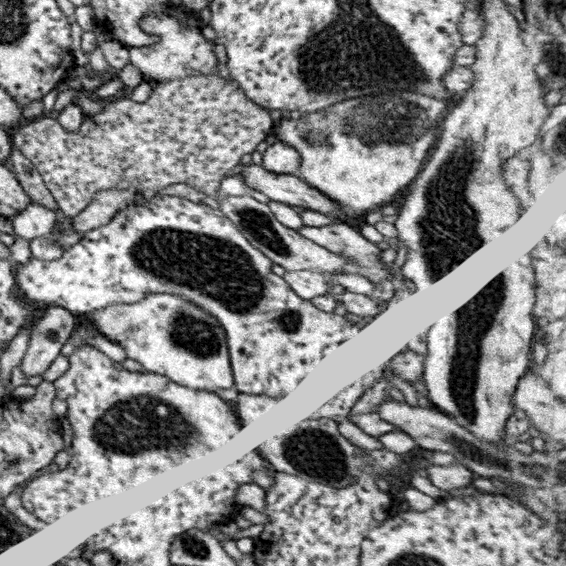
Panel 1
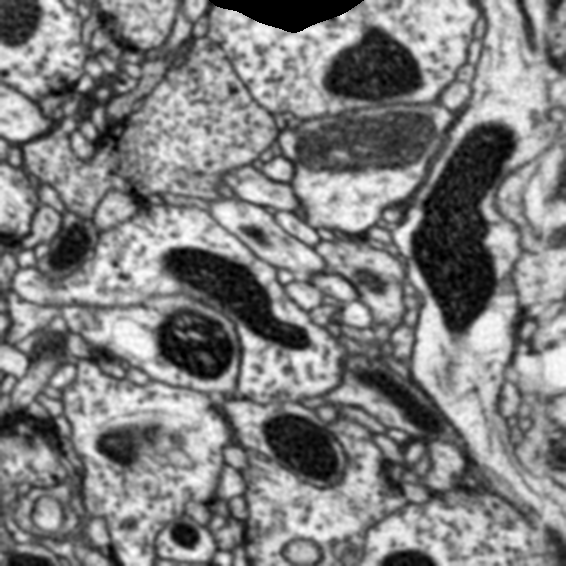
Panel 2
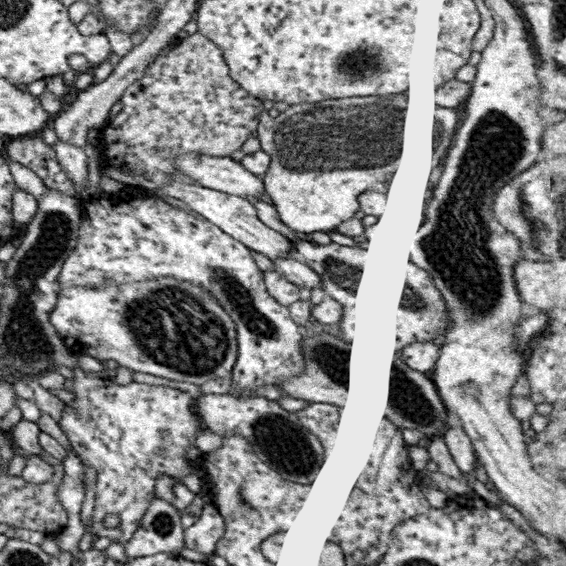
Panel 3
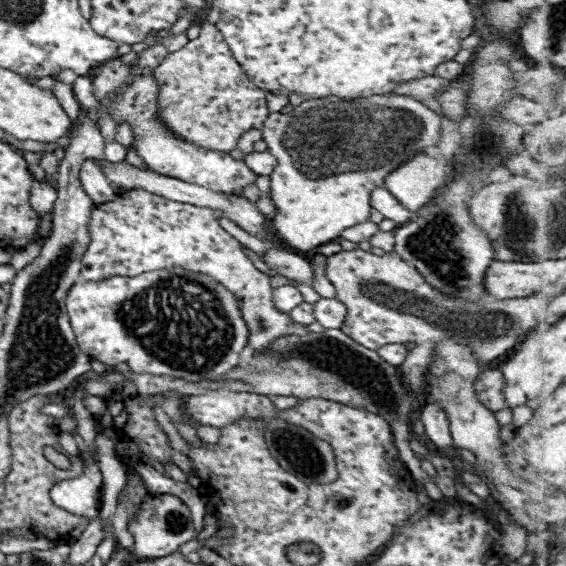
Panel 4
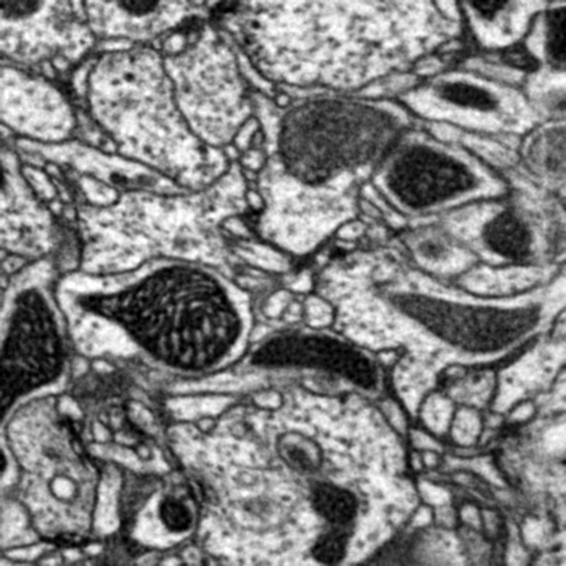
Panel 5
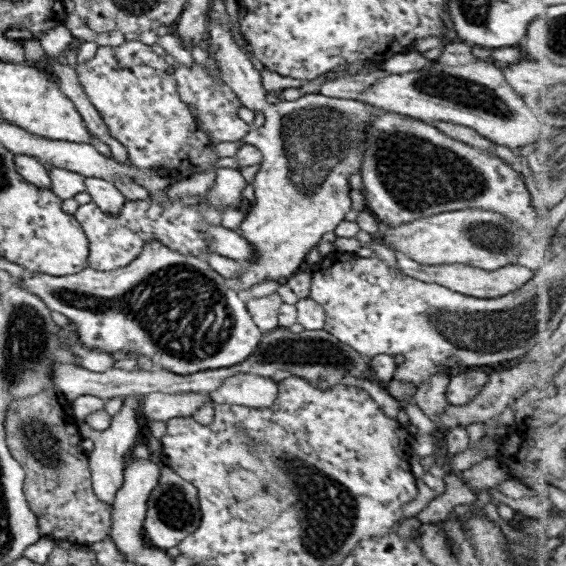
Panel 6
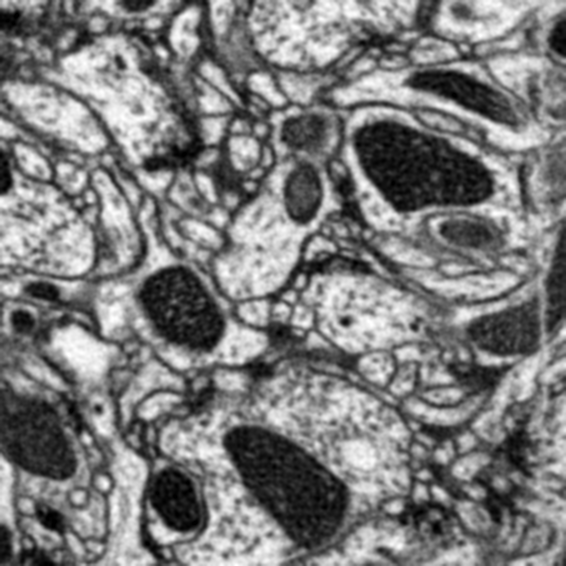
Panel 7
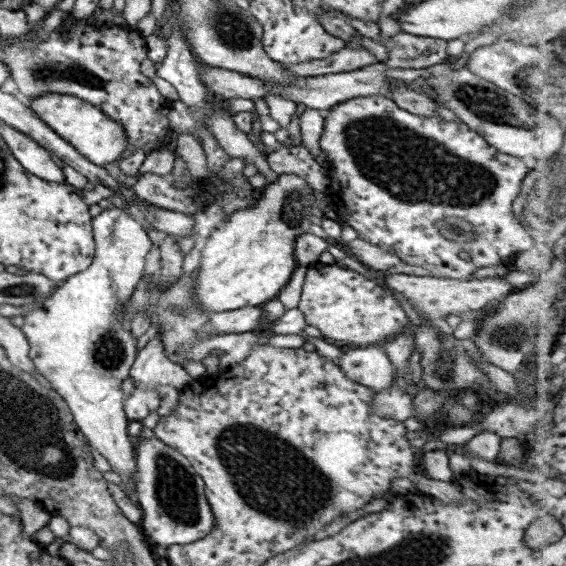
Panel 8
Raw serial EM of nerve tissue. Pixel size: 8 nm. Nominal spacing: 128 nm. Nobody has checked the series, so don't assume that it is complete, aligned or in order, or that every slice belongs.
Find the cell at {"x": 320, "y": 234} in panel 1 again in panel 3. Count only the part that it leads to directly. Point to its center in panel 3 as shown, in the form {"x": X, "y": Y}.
{"x": 412, "y": 310}

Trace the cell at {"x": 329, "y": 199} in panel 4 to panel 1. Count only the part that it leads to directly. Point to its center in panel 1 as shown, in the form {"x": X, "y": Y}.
{"x": 360, "y": 155}

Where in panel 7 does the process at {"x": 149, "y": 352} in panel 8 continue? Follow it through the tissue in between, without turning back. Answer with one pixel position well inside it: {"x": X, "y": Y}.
{"x": 154, "y": 376}

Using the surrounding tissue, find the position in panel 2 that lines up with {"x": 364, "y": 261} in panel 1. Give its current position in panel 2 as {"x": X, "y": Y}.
{"x": 372, "y": 272}

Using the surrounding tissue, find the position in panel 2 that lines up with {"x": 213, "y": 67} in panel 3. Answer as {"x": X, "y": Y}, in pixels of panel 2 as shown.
{"x": 221, "y": 69}

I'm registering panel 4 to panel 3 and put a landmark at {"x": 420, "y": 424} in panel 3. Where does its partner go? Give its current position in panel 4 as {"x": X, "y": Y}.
{"x": 402, "y": 419}

